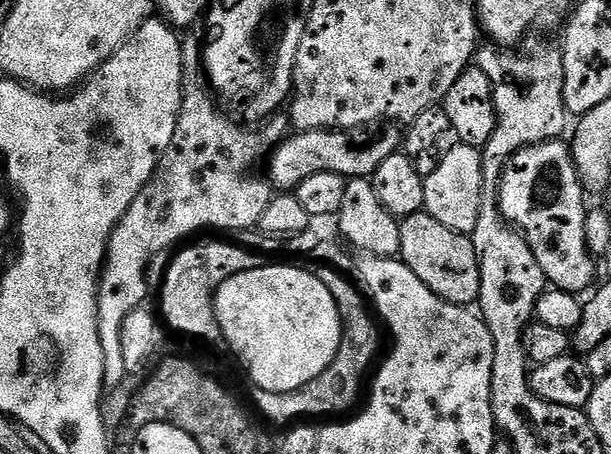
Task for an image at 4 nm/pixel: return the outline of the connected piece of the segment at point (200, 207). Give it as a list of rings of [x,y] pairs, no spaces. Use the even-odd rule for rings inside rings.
[[[185,36],[180,46],[184,98],[178,111],[174,139],[170,139],[170,147],[160,155],[152,178],[144,184],[126,215],[122,215],[114,227],[104,256],[104,269],[100,273],[98,335],[102,339],[104,383],[108,387],[118,384],[126,376],[122,363],[122,327],[130,311],[147,302],[144,300],[148,297],[148,264],[152,257],[171,245],[179,246],[183,237],[199,229],[239,231],[259,226],[262,211],[266,211],[272,201],[274,189],[263,176],[252,177],[252,168],[256,161],[263,162],[270,150],[290,133],[290,121],[284,115],[273,116],[261,133],[255,133],[252,130],[255,128],[245,127],[223,112],[204,71],[201,38]]]

